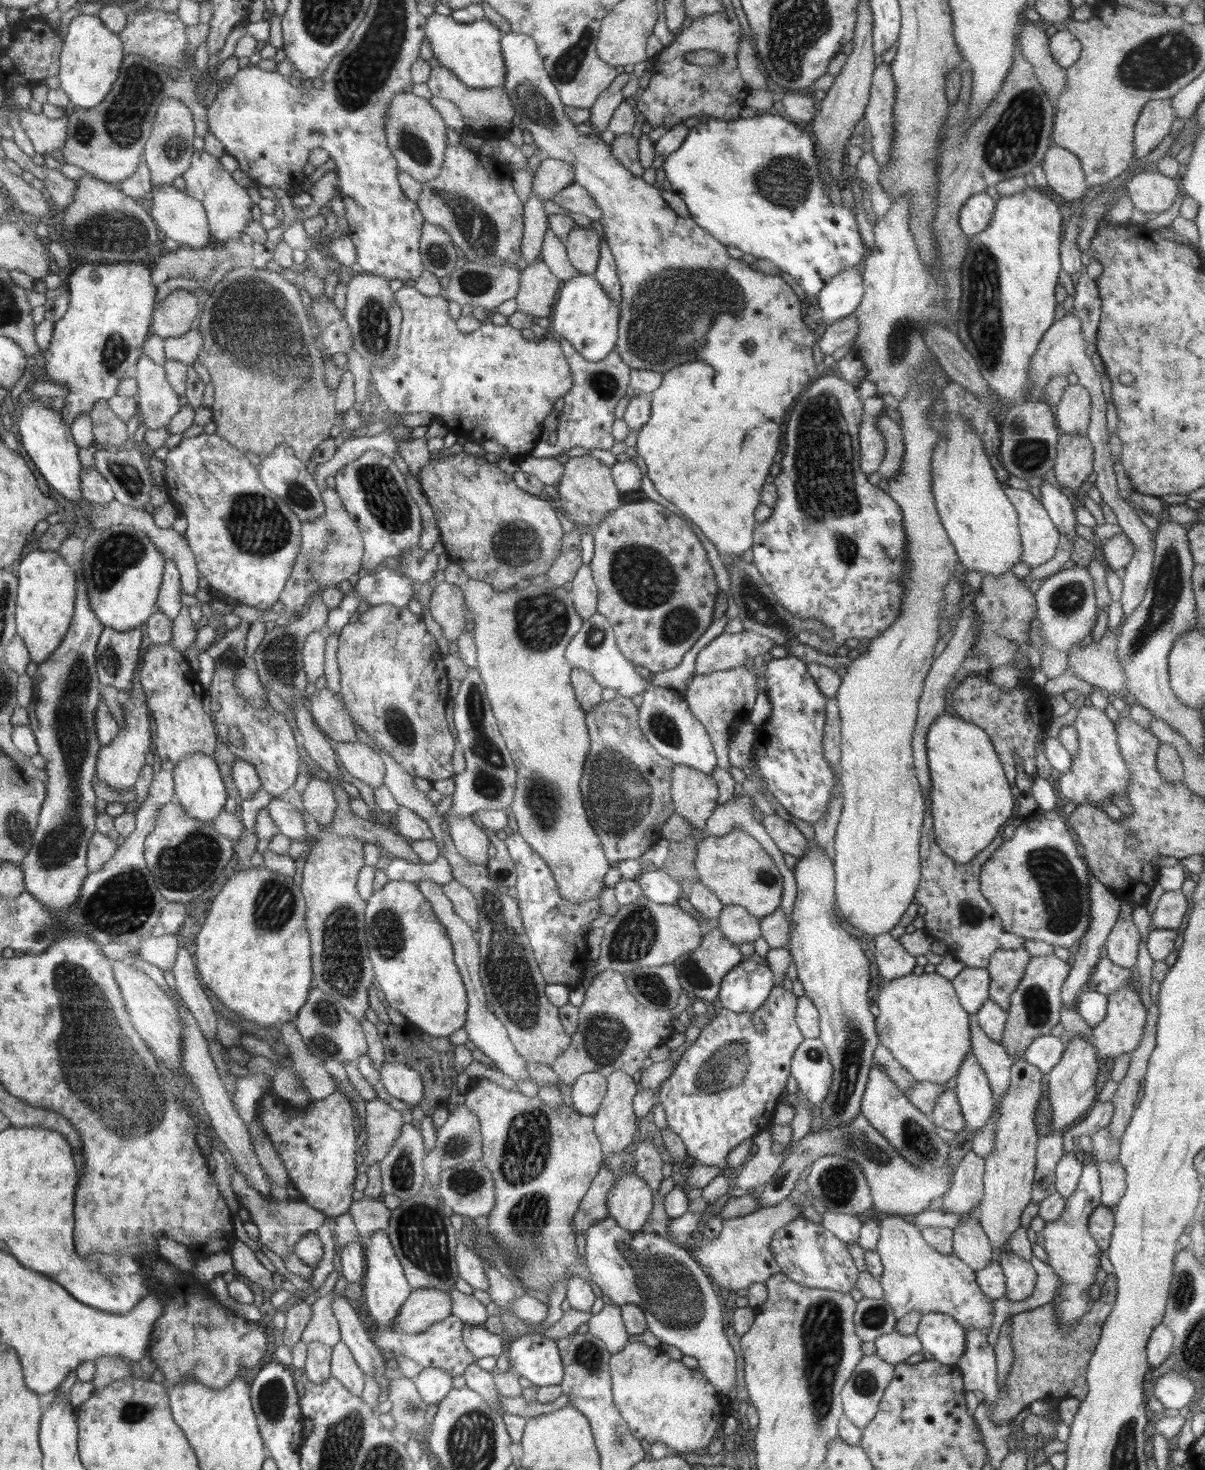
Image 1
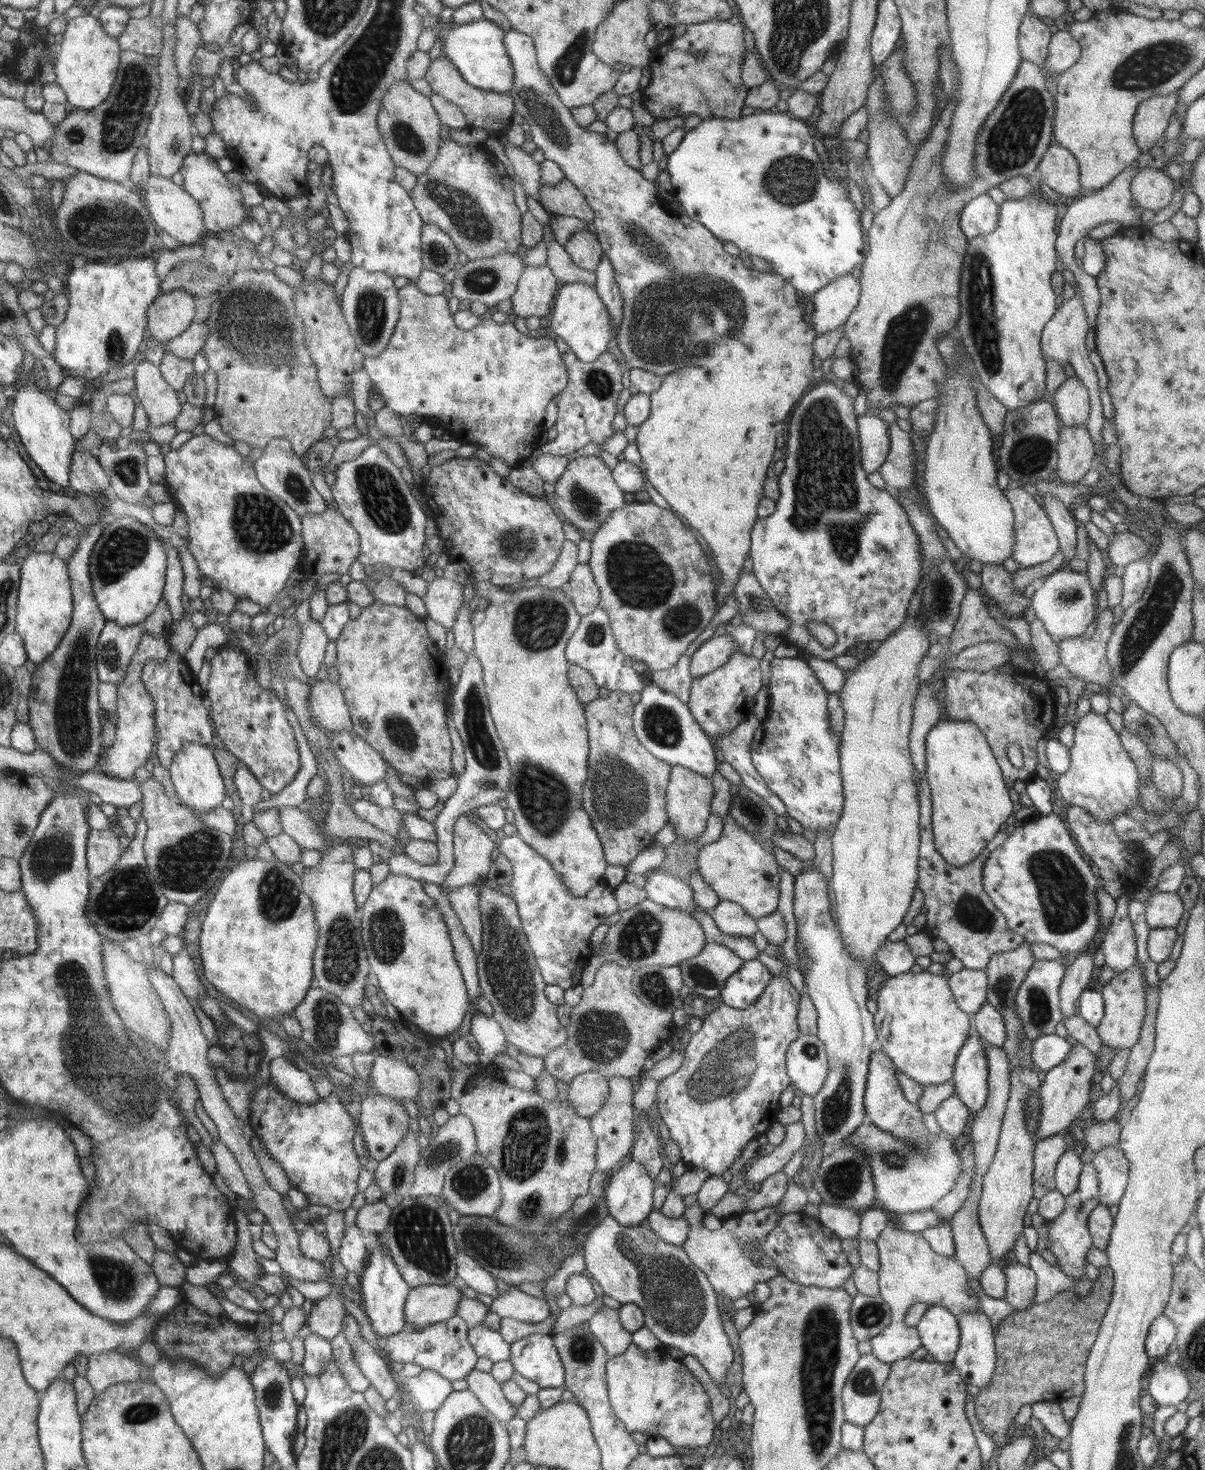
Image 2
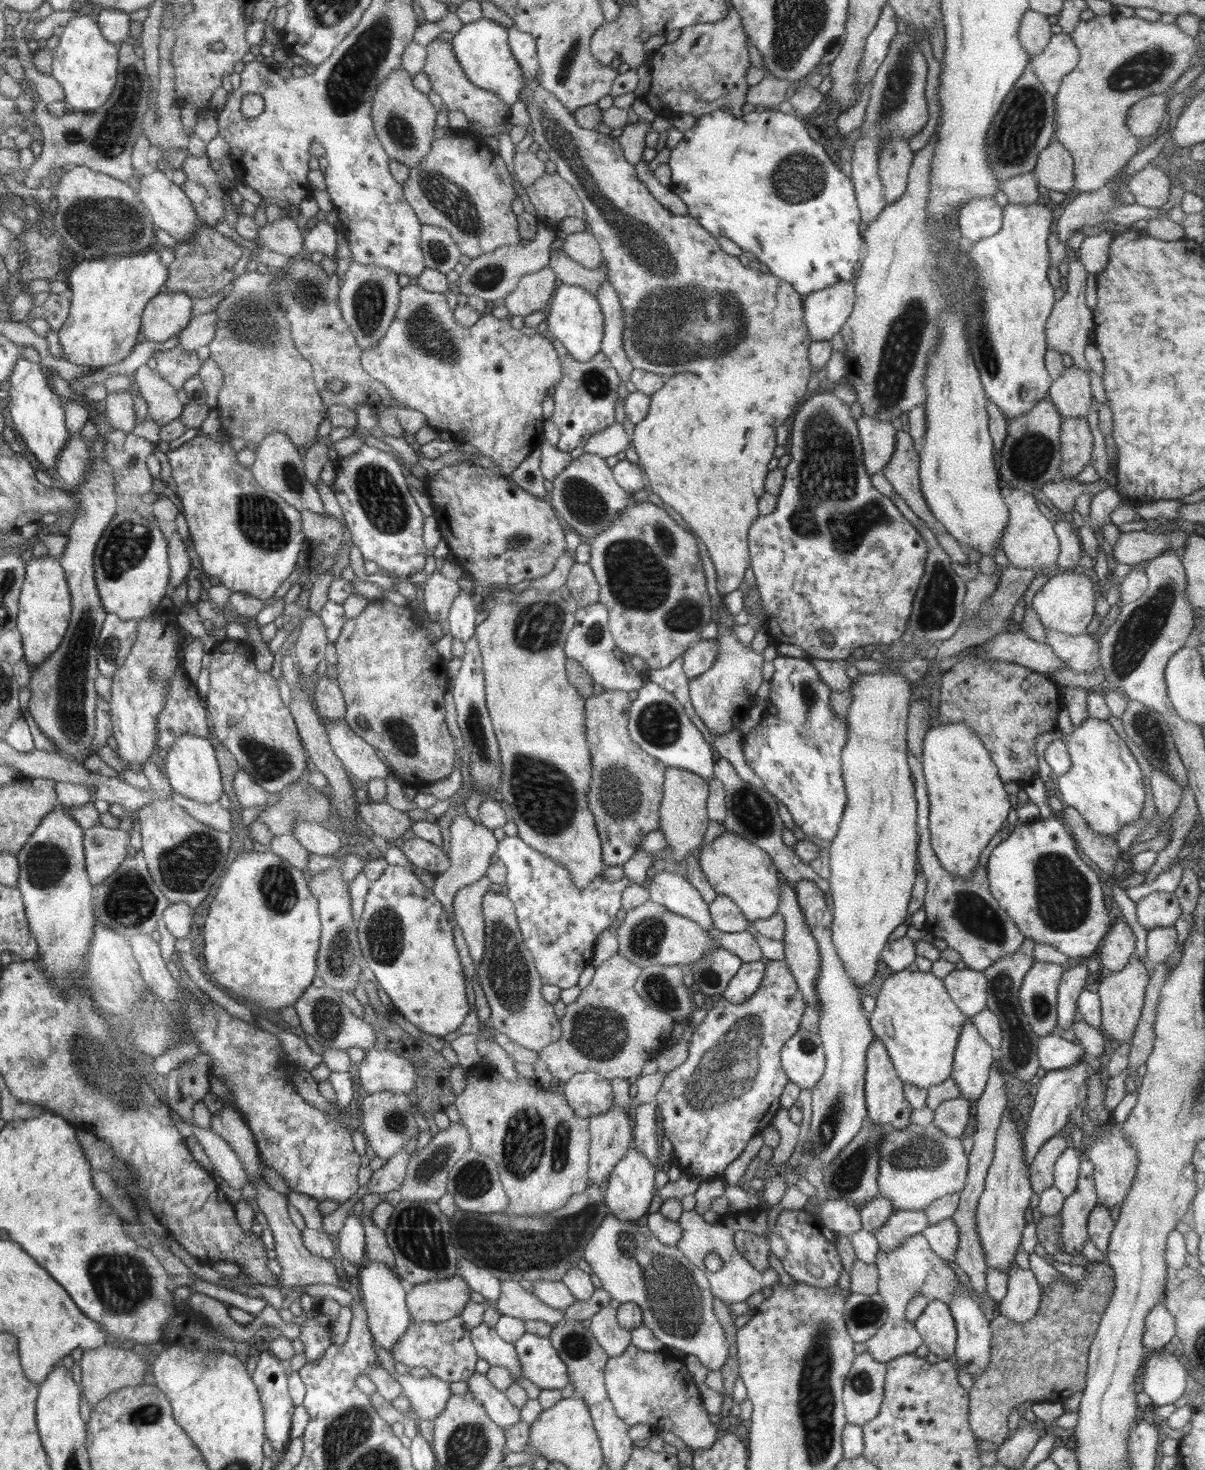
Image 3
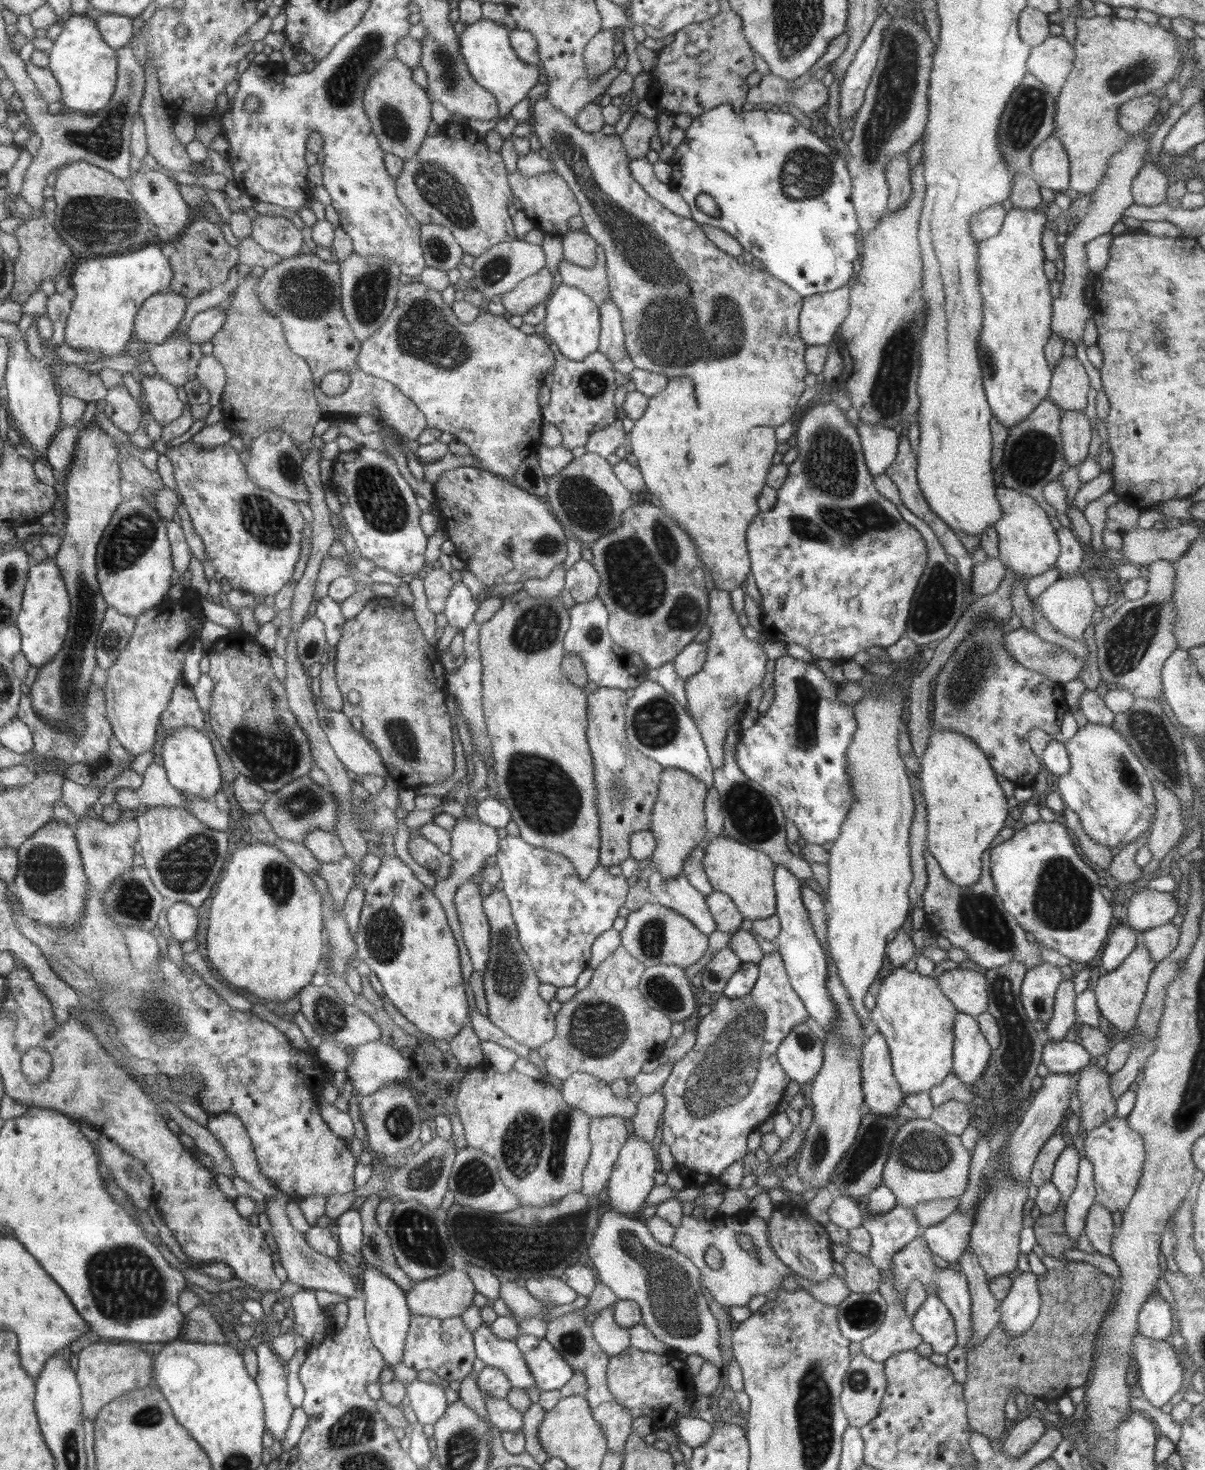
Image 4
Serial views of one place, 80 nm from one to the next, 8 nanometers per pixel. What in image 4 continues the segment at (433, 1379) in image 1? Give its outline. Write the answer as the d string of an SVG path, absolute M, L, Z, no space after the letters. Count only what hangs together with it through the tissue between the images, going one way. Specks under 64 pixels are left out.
M415 1379L406 1383L405 1389L410 1398L409 1406L421 1424L434 1424L448 1408L443 1383L434 1384Z

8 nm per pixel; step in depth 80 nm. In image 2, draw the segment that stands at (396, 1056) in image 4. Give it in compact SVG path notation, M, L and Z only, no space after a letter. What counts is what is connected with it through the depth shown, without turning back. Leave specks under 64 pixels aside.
M375 1054L370 1078L378 1095L392 1099L414 1100L420 1091L418 1073L405 1060Z

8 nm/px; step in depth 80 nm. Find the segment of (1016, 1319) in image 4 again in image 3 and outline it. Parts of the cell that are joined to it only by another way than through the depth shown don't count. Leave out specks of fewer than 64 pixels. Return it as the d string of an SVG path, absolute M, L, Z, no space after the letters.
M1015 1266L1006 1273L1007 1293L999 1301L999 1311L1015 1323L1025 1323L1037 1313L1043 1292L1030 1269Z

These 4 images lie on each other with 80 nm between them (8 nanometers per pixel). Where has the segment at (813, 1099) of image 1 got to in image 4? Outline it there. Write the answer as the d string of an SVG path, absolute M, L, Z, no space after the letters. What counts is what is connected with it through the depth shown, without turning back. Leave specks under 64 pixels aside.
M805 1022L797 1024L780 1043L777 1059L790 1079L811 1084L823 1065L823 1042Z

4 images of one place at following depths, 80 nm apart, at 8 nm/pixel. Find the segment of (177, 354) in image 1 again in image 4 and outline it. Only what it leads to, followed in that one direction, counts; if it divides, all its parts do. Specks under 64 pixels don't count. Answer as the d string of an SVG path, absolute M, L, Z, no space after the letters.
M222 304L195 315L187 330L187 339L192 344L201 345L211 341L226 320L225 310L226 304Z

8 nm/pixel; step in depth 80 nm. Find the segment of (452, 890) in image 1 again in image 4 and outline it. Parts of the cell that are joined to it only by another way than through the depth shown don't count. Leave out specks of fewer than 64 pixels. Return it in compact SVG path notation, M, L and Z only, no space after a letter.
M473 881L460 885L454 896L454 904L473 970L485 971L490 956L490 925L483 911L480 885Z

